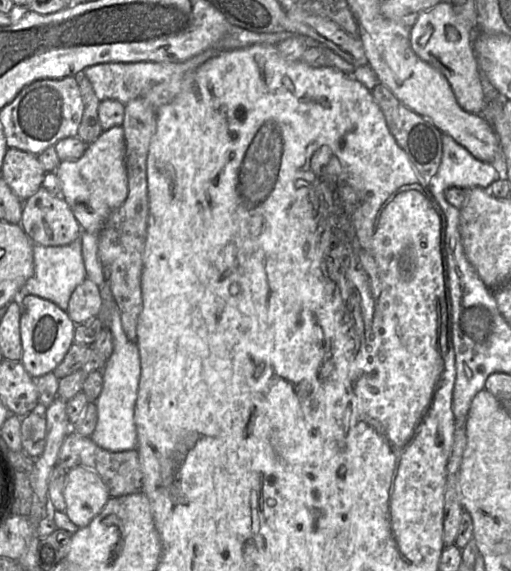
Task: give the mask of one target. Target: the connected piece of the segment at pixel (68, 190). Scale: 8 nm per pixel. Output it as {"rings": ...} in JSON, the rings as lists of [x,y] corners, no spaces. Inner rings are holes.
{"rings":[[[114,126],[88,144],[79,159],[61,161],[54,171],[60,180],[61,196],[70,206],[82,232],[99,234],[108,217],[127,198],[125,148],[123,127]]]}

